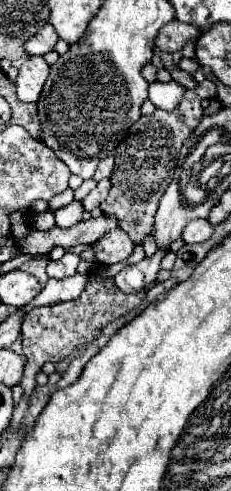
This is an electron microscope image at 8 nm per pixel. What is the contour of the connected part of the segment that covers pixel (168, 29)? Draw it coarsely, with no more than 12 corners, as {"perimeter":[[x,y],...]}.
{"perimeter":[[174,19],[160,29],[156,47],[182,51],[200,37],[198,27]]}

